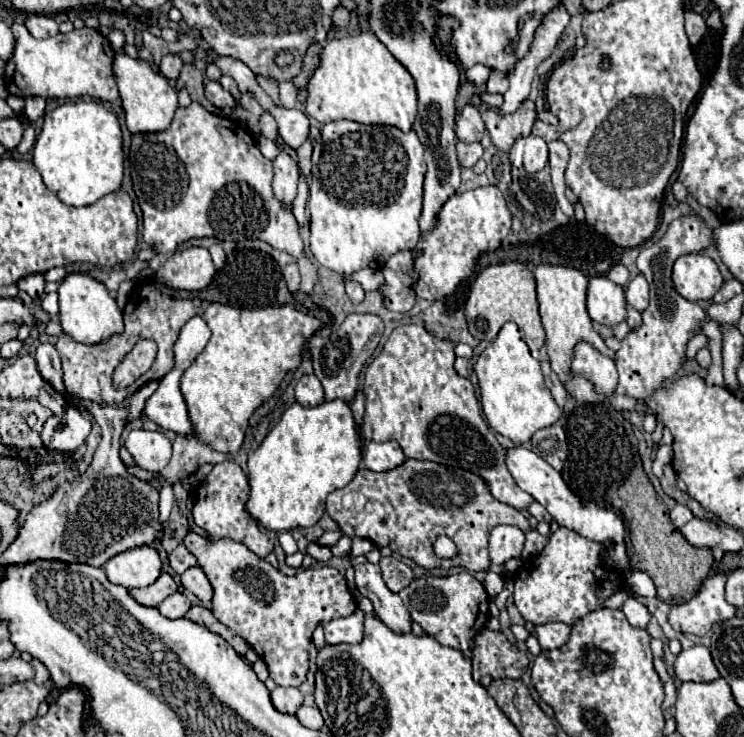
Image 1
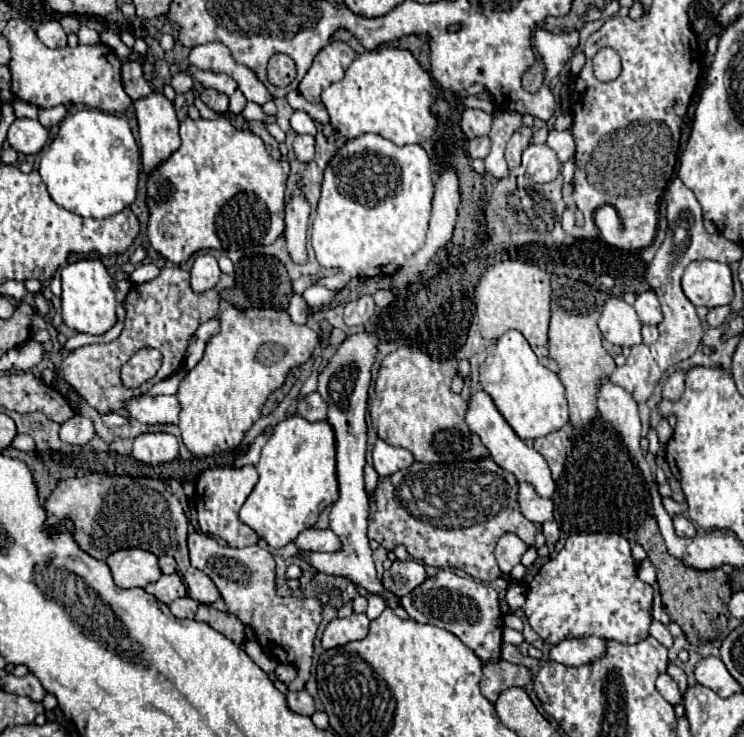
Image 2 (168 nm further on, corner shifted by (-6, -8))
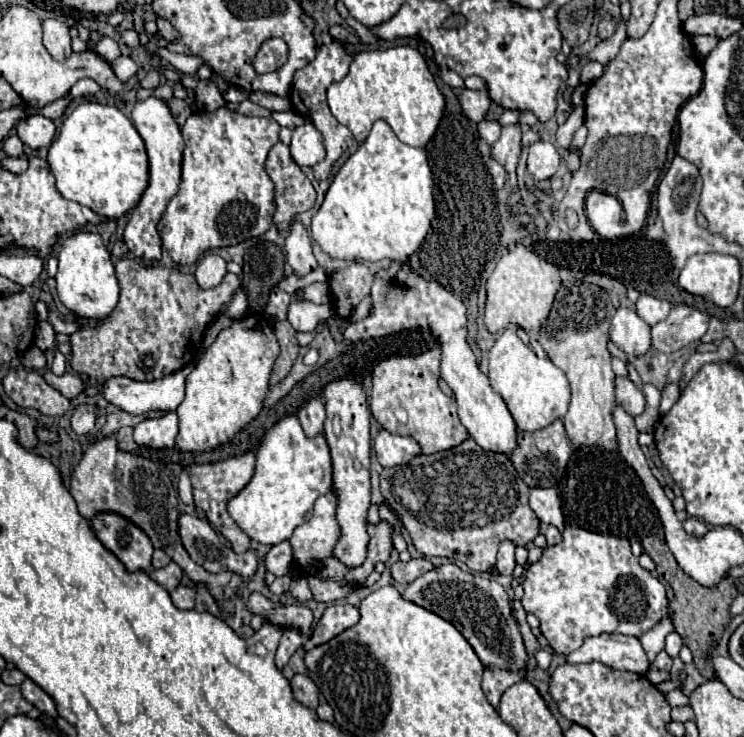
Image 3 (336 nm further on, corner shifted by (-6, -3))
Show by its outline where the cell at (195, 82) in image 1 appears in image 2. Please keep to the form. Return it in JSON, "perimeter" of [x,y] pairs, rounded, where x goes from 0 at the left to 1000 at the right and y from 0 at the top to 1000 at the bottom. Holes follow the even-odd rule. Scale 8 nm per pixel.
{"perimeter":[[[261,121],[253,123],[253,126],[245,126],[245,129],[237,129],[234,134],[234,148],[237,148],[237,156],[242,164],[250,161],[250,151],[253,145],[261,140]]]}

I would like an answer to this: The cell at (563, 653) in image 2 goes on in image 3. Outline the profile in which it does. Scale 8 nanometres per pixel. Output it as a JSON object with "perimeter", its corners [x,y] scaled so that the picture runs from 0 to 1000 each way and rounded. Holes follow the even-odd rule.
{"perimeter":[[[804,860],[788,866],[785,874],[761,890],[766,901],[790,901],[809,898],[820,906],[839,906],[847,912],[868,915],[874,898],[860,877],[858,866],[836,860]]]}

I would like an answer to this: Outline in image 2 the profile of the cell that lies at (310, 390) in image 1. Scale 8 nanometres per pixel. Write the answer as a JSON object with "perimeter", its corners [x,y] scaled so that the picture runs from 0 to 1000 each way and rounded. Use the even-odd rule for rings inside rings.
{"perimeter":[[[417,533],[401,547],[401,563],[411,571],[435,571],[438,569],[438,547],[427,533]]]}

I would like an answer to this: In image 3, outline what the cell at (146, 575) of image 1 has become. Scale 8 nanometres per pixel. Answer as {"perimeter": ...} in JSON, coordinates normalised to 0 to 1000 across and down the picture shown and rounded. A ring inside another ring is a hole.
{"perimeter":[[[132,697],[124,706],[132,733],[169,768],[172,776],[204,776],[204,738],[199,727],[159,697]]]}

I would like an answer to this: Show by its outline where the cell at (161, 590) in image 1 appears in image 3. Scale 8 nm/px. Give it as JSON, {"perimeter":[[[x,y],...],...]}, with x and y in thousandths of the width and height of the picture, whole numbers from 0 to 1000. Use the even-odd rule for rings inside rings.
{"perimeter":[[[228,763],[223,771],[215,771],[215,773],[207,773],[204,776],[204,784],[207,790],[212,790],[215,795],[220,795],[226,803],[231,803],[242,787],[245,787],[245,771],[234,763]]]}

